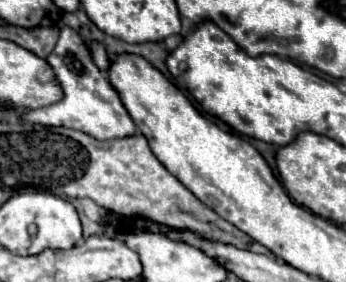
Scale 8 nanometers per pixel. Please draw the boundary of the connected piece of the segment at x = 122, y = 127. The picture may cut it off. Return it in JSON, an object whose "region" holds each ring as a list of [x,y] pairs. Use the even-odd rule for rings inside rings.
{"region":[[[68,26],[62,28],[52,54],[48,54],[48,62],[54,68],[56,80],[62,84],[64,98],[58,104],[50,104],[48,108],[22,112],[20,114],[22,120],[38,122],[44,126],[64,126],[64,128],[80,130],[94,136],[96,140],[114,140],[136,134],[136,124],[134,120],[130,120],[126,108],[122,108],[118,92],[110,88],[106,74],[94,64],[84,40],[78,36],[76,30]]]}

